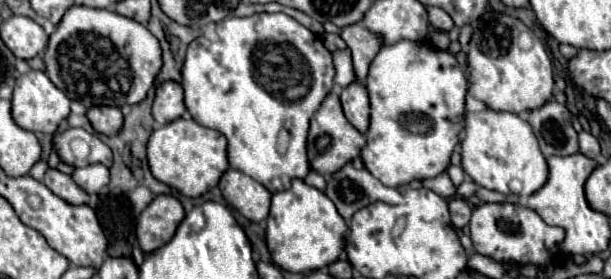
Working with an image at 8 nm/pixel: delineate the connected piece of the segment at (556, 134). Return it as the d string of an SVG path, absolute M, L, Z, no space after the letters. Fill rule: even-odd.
M546 102L542 108L530 110L528 124L532 126L546 158L572 156L578 152L578 136L572 128L572 116L564 104Z

